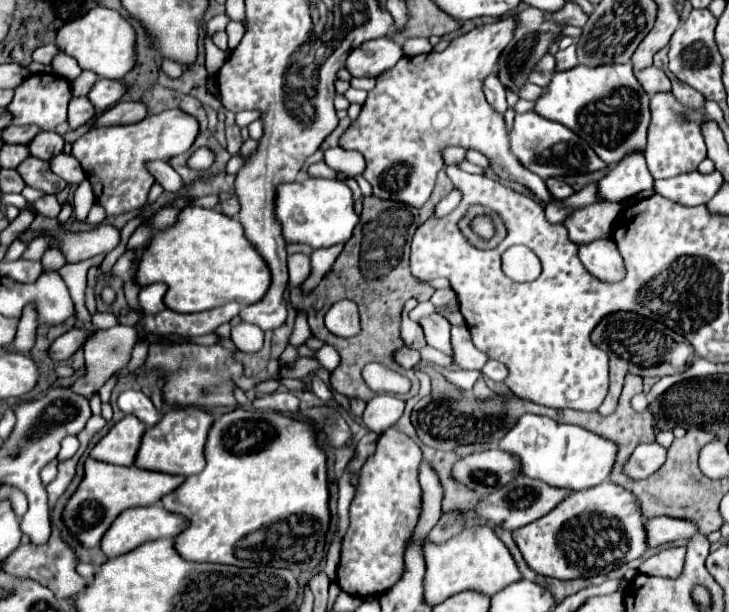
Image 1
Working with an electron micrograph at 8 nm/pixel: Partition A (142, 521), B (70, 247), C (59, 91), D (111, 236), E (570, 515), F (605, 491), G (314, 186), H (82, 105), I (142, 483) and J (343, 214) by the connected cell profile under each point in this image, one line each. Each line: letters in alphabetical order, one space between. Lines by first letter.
A
B D
C
E F
G J
H
I

